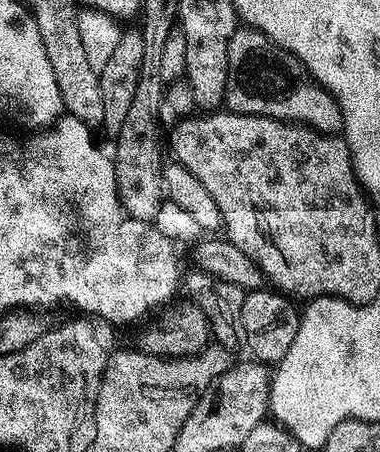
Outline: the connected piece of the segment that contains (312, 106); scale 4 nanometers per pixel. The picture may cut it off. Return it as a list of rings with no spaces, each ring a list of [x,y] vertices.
[[[246,26],[237,27],[228,42],[228,69],[224,86],[224,104],[231,111],[247,116],[265,116],[293,126],[307,126],[320,134],[332,134],[341,127],[336,101],[321,91],[306,75],[295,56]]]

